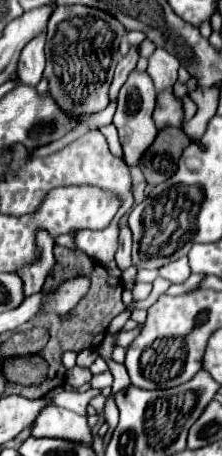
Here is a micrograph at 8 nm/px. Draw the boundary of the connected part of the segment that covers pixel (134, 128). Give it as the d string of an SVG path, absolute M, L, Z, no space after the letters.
M132 70L118 94L114 126L118 128L122 144L142 144L142 150L138 150L138 158L140 158L140 152L144 152L144 148L148 148L148 144L152 144L152 136L156 136L156 132L158 132L158 128L152 120L154 108L156 108L156 90L154 90L152 78L148 76L148 72Z

